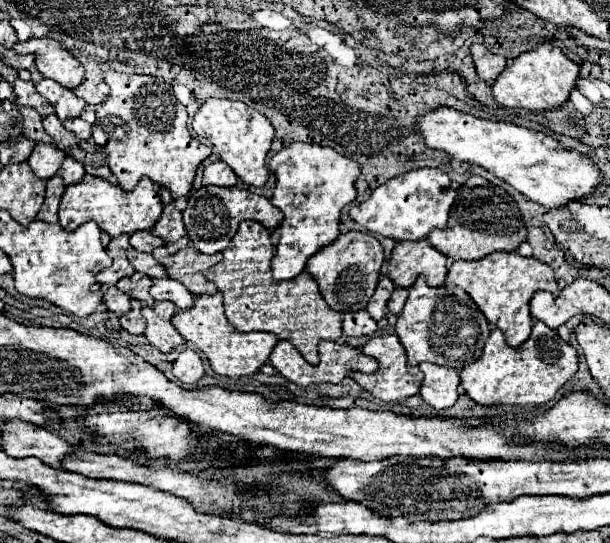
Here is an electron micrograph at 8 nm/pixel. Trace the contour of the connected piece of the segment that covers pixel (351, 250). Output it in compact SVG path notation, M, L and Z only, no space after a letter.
M347 231L341 233L333 243L321 247L307 261L307 271L317 281L323 299L335 311L359 311L371 299L377 281L379 269L383 263L383 247L381 243L363 231Z

